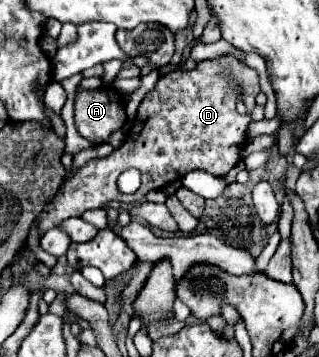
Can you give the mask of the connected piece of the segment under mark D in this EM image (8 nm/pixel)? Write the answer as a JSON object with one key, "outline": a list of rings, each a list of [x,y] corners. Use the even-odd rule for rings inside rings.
{"outline":[[[219,57],[219,59],[213,59],[213,61],[201,61],[191,71],[175,69],[167,75],[161,75],[155,89],[139,105],[137,127],[131,127],[131,131],[127,135],[127,141],[119,149],[115,149],[111,155],[101,157],[101,159],[99,157],[91,159],[73,177],[69,177],[63,183],[63,187],[57,191],[57,195],[45,205],[45,209],[37,217],[39,237],[45,235],[49,229],[57,227],[67,217],[81,217],[89,209],[101,209],[105,203],[111,203],[111,201],[135,203],[135,201],[143,199],[149,191],[165,189],[173,181],[179,181],[189,171],[201,169],[201,171],[207,171],[215,177],[225,175],[241,159],[239,153],[243,151],[243,147],[247,143],[247,125],[251,123],[249,113],[255,107],[257,93],[259,93],[257,73],[253,69],[247,69],[247,65],[243,65],[241,61],[235,61],[235,57]],[[239,91],[243,91],[243,105],[247,107],[247,115],[241,115],[237,111],[237,93]],[[129,167],[135,167],[135,169],[141,171],[141,187],[133,195],[123,195],[117,189],[117,179]]]}

